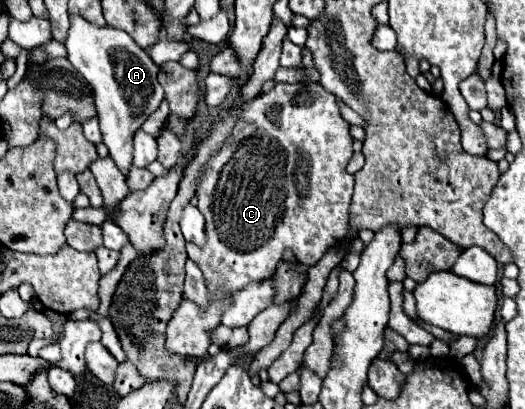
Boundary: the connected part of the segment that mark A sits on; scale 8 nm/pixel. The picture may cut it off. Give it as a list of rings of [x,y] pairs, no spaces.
[[[71,16],[71,28],[65,46],[69,52],[69,62],[73,62],[73,66],[83,74],[95,92],[103,144],[109,148],[109,156],[113,158],[115,166],[127,178],[133,162],[133,134],[163,100],[163,88],[157,80],[159,66],[143,48],[133,42],[133,38],[127,36],[127,32],[109,26],[97,26],[79,16]]]

